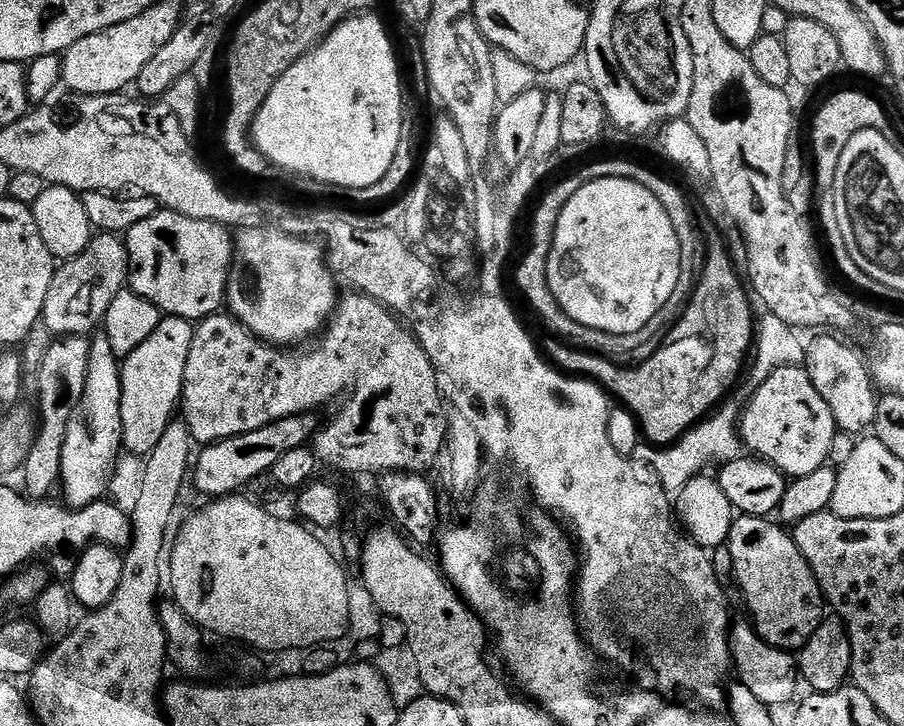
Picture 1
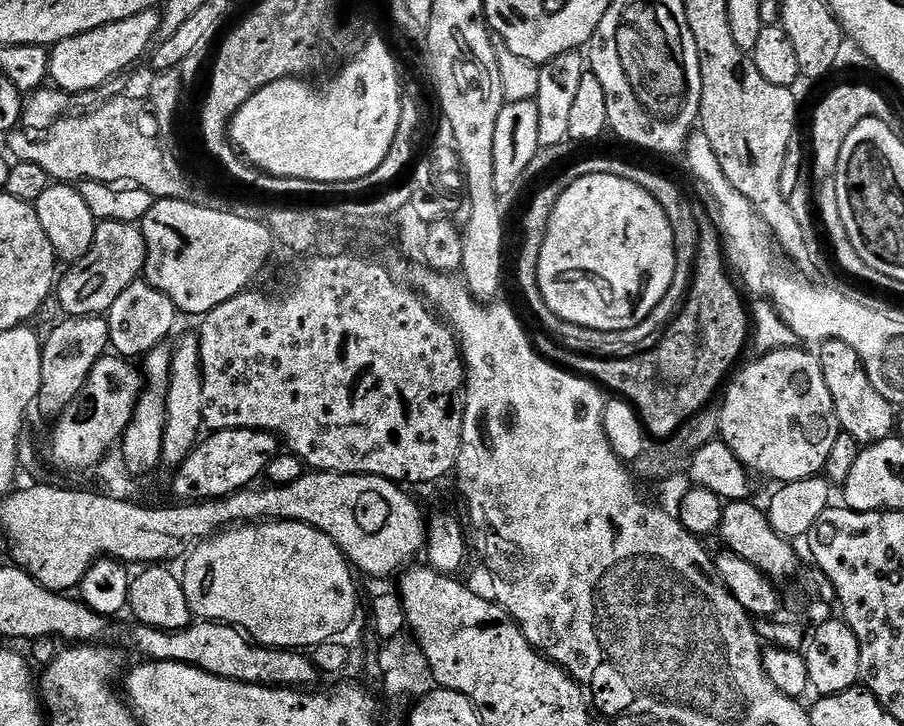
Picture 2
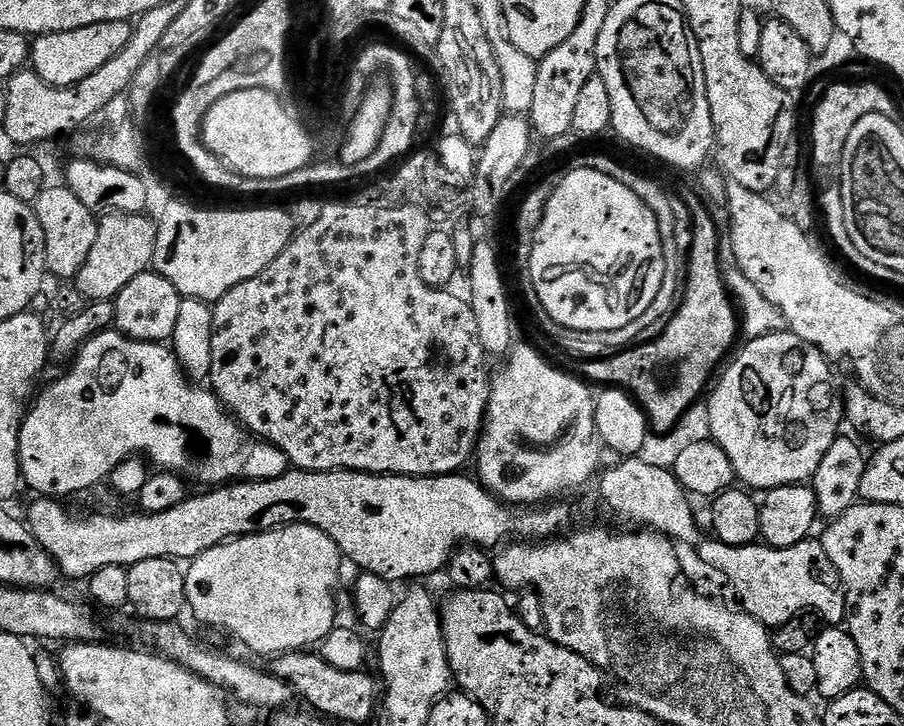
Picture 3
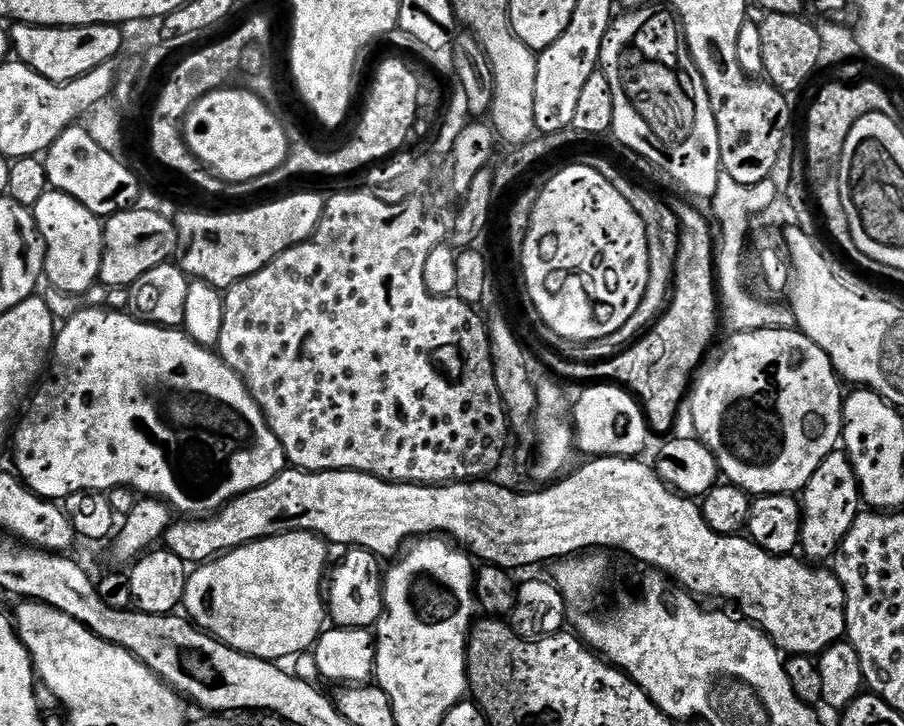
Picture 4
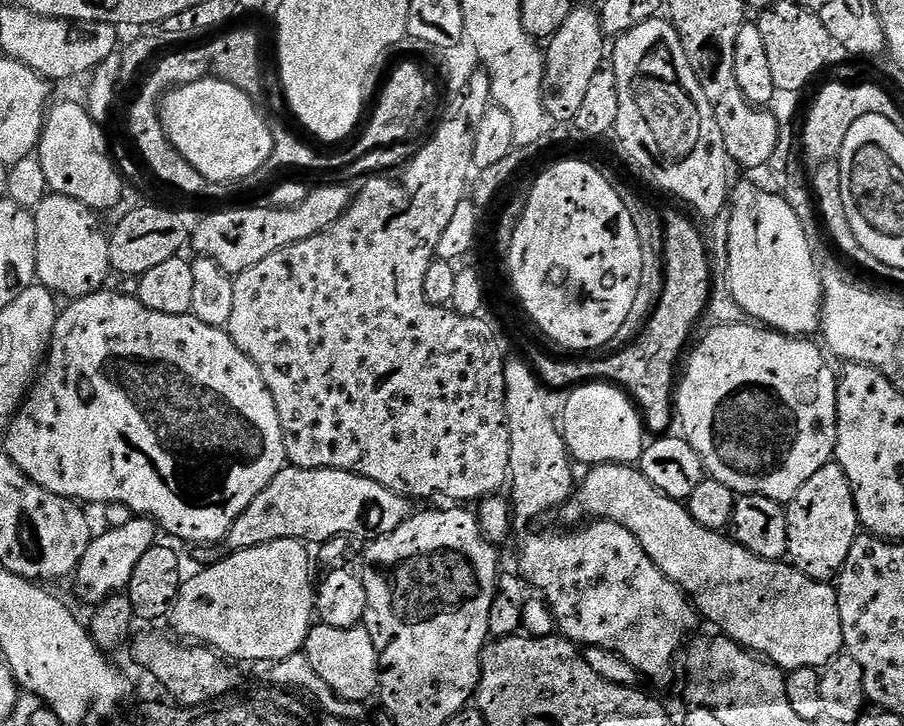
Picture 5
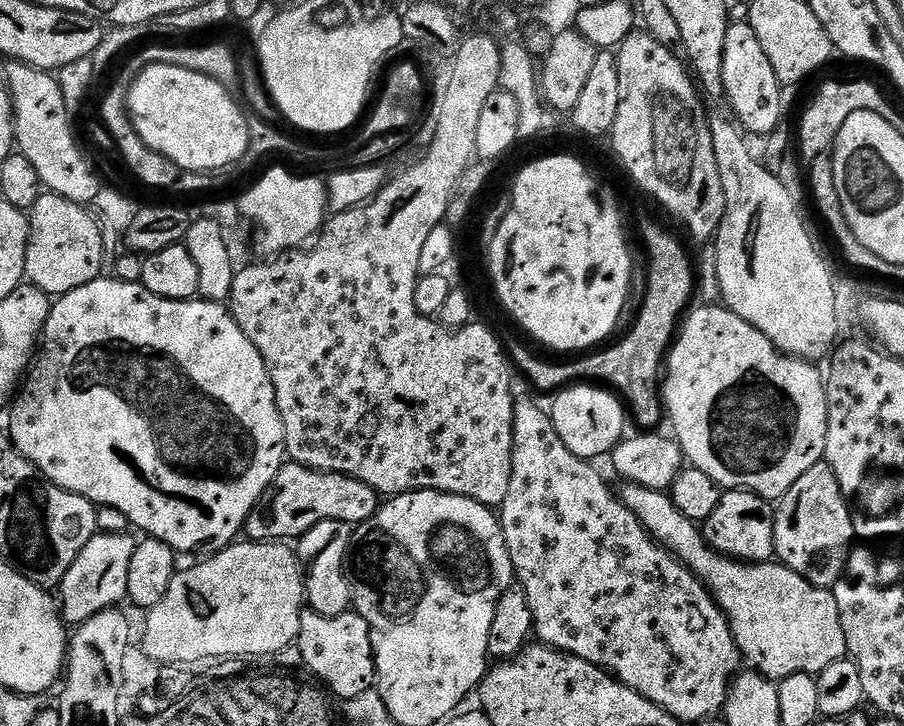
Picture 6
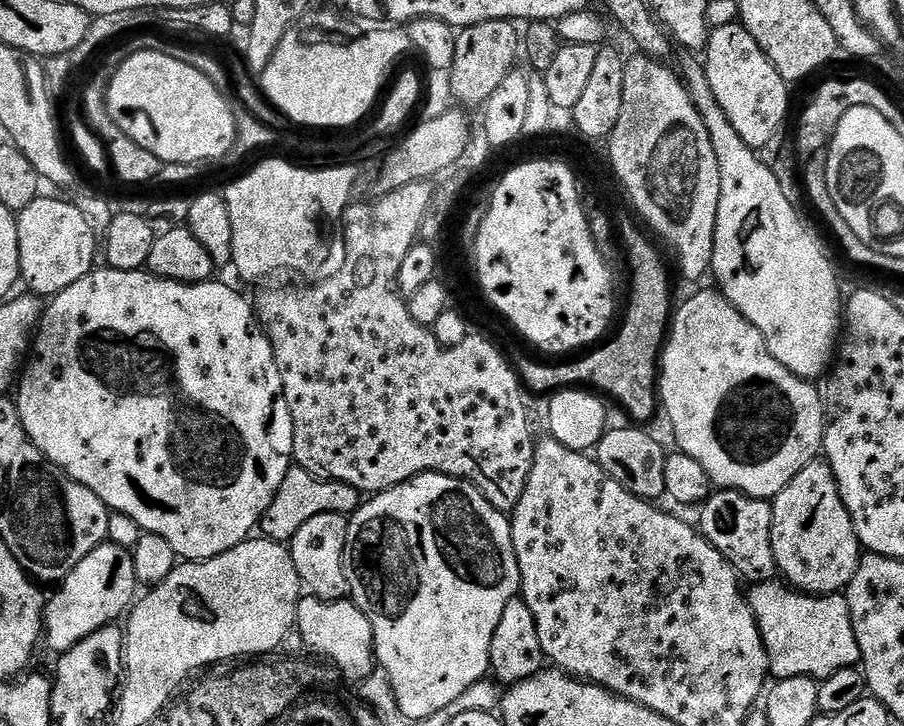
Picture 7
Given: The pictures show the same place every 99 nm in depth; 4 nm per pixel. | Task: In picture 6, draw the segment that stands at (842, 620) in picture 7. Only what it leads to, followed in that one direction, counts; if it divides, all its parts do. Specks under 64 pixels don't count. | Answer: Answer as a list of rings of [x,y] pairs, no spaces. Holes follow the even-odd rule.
[[[625,483],[623,487],[624,489],[619,489],[618,492],[620,501],[640,519],[642,526],[662,547],[673,552],[707,586],[718,607],[724,611],[724,617],[728,620],[743,659],[747,663],[749,660],[752,663],[749,665],[760,675],[768,677],[773,682],[779,682],[790,678],[790,674],[803,672],[818,674],[826,670],[826,666],[848,656],[846,634],[842,634],[842,618],[838,618],[835,591],[806,582],[806,578],[802,578],[794,570],[779,562],[745,564],[742,560],[724,556],[706,542],[697,521],[686,518],[686,514],[682,514],[678,506],[674,506],[672,497],[667,491],[659,492],[653,488],[629,483]]]

